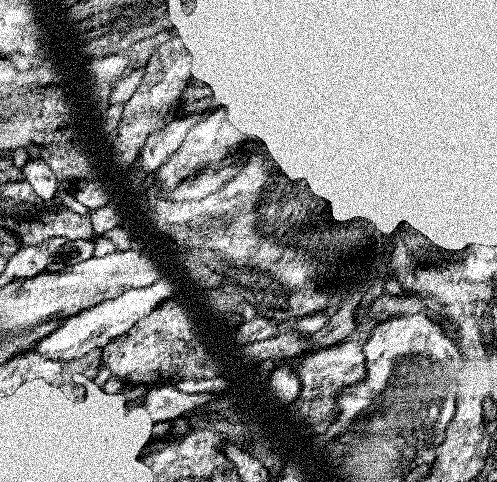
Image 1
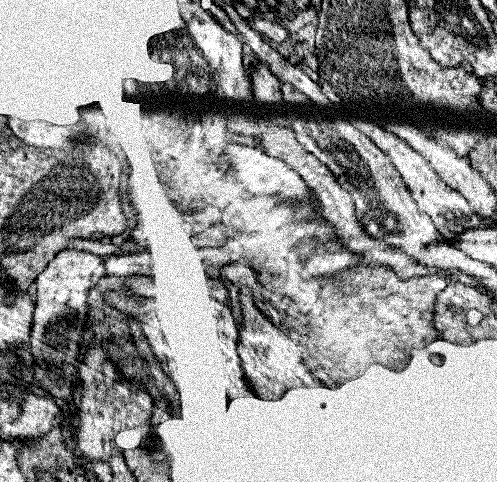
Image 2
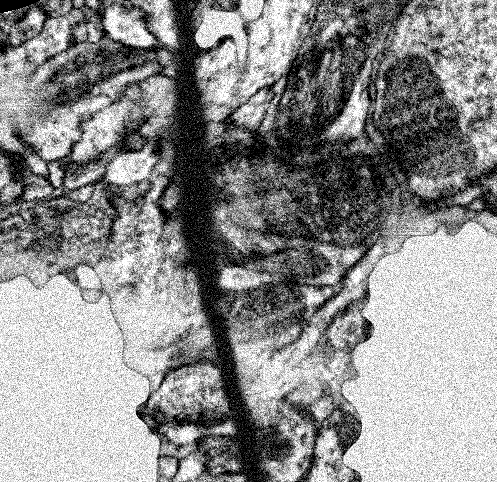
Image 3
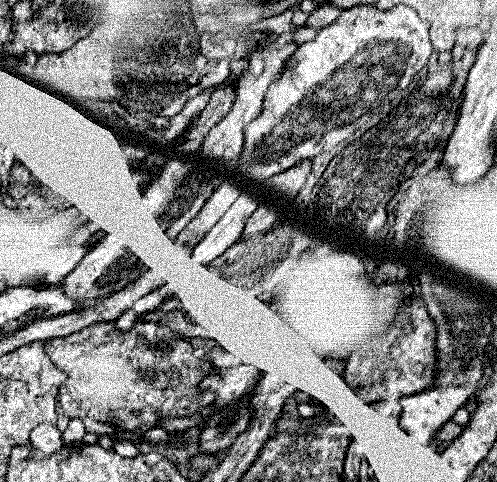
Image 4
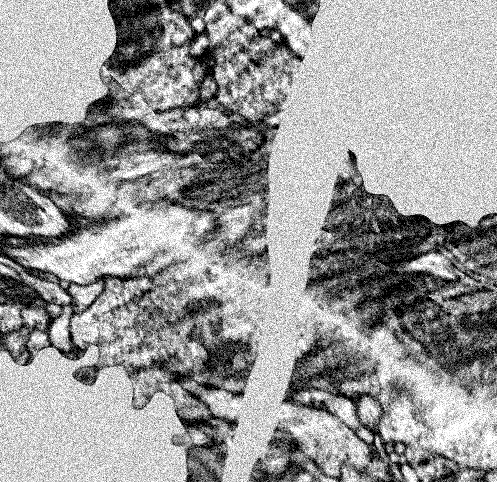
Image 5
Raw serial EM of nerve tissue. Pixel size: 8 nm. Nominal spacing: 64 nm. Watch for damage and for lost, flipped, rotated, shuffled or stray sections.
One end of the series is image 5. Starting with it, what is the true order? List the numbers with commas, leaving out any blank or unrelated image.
5, 3, 1, 4, 2

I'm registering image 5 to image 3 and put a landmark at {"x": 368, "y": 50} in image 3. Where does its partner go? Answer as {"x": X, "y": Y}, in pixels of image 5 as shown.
{"x": 470, "y": 286}

